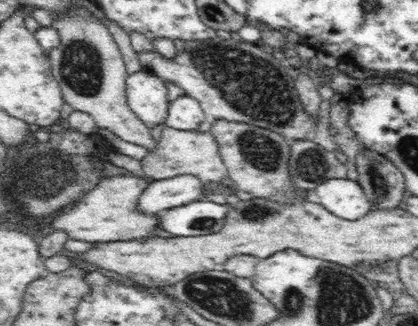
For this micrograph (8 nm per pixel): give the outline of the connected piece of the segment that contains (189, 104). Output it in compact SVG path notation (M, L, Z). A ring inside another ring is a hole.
M189 95L179 96L168 105L167 127L195 131L208 118L199 101Z

